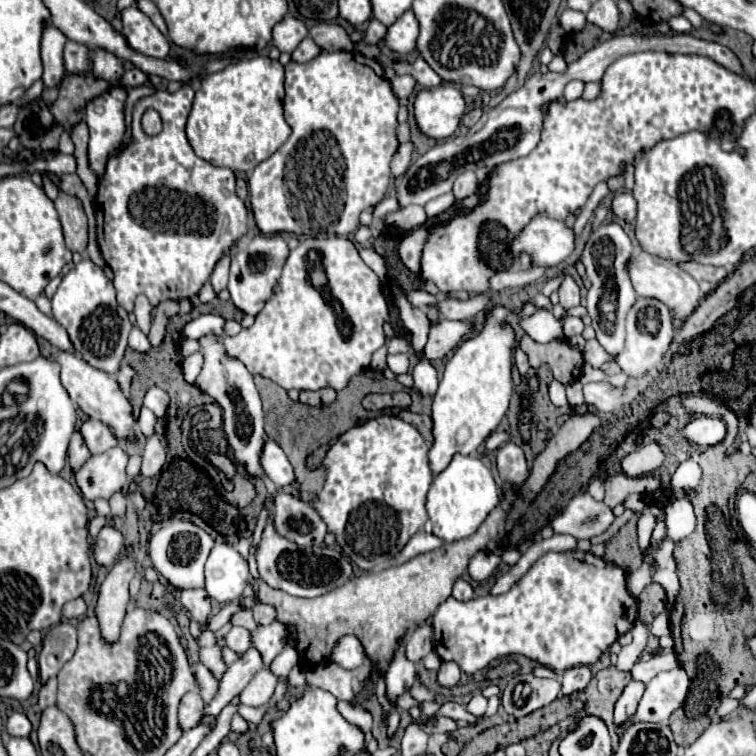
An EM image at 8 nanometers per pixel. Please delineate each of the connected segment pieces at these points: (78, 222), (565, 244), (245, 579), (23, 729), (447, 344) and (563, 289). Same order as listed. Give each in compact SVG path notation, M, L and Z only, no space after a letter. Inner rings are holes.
M59 191L59 197L55 199L55 207L63 225L65 243L71 251L85 253L87 249L87 217L83 213L81 201L73 195L67 195Z
M537 213L519 235L509 237L513 263L521 255L529 255L533 267L559 267L575 251L575 231L565 221Z
M221 543L221 545L215 545L209 559L207 559L207 565L205 565L205 589L209 593L209 597L217 599L219 603L229 603L229 601L239 601L241 595L243 595L243 589L249 585L249 565L247 565L247 559L241 557L241 553L227 545L227 543Z
M11 713L7 719L7 733L11 737L29 737L31 721L23 713Z
M441 319L439 323L431 323L429 341L425 345L425 357L427 359L443 359L473 329L475 329L473 321L449 321L449 319Z
M567 277L559 287L559 303L563 309L571 309L571 307L577 307L579 301L581 301L579 287L573 281L573 277Z

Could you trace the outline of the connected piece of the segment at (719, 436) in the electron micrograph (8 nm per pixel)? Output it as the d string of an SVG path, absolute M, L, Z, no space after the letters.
M701 415L693 421L689 421L683 429L681 429L681 437L687 439L693 445L703 445L703 447L711 447L723 441L725 437L725 423L719 417L709 417L709 415Z

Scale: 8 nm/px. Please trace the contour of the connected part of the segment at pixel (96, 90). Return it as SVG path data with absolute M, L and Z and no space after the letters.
M67 75L59 85L57 101L51 105L55 121L69 129L77 121L81 121L81 113L77 109L87 105L89 99L105 93L109 85L111 85L109 81L95 79L89 75Z

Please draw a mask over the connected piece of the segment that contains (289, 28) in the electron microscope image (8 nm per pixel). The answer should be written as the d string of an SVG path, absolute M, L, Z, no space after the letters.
M287 15L273 27L273 45L281 53L293 53L295 47L307 37L307 27L303 21Z

